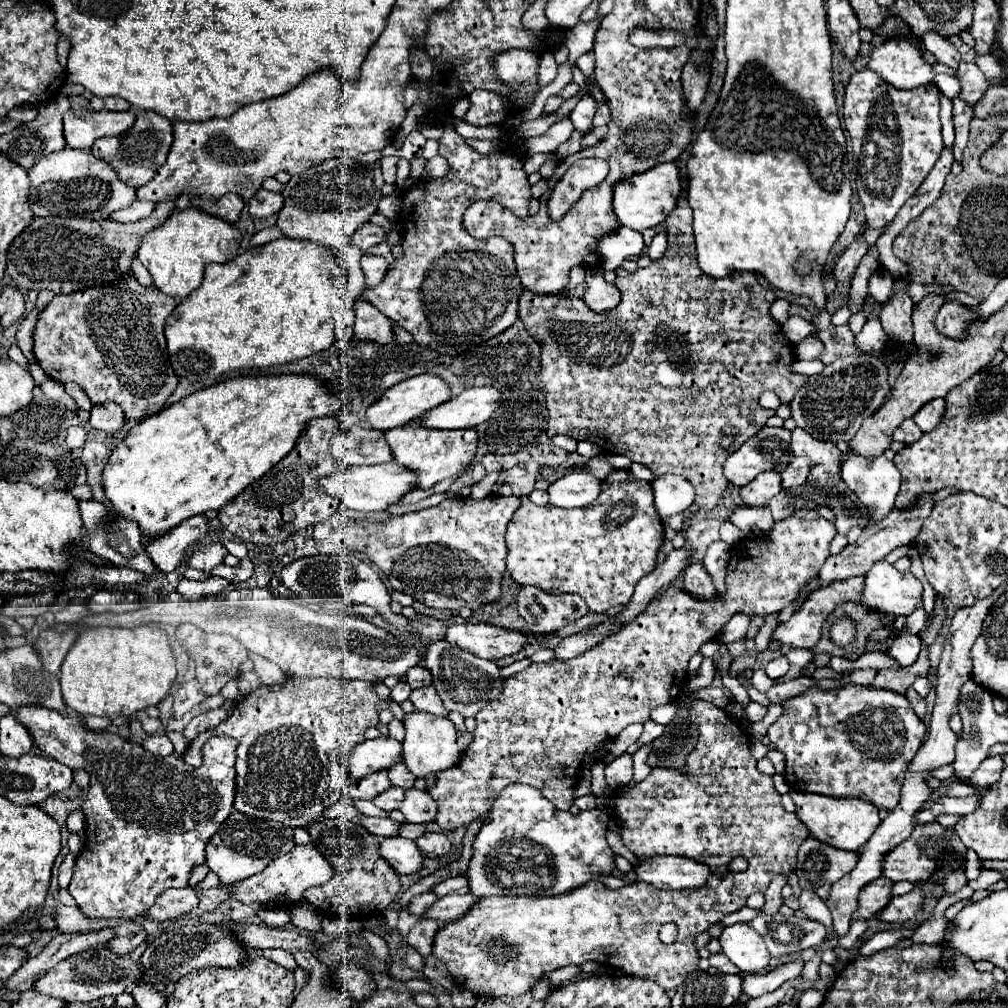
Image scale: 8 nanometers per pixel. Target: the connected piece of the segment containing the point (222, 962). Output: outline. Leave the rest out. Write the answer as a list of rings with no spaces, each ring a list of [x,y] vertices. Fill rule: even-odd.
[[[193,925],[193,927],[181,927],[179,931],[167,931],[153,939],[147,949],[139,957],[139,965],[143,965],[143,979],[139,983],[151,983],[159,989],[159,993],[165,997],[165,1001],[171,997],[173,985],[185,977],[187,973],[195,969],[219,969],[219,967],[237,967],[239,961],[249,951],[241,947],[227,929],[221,929],[217,925]]]

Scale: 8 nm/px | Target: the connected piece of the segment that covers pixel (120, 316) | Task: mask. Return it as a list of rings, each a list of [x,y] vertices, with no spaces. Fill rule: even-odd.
[[[131,273],[123,281],[95,285],[95,289],[75,291],[71,295],[55,295],[53,301],[41,311],[33,333],[33,355],[39,367],[55,381],[75,381],[83,387],[91,403],[115,401],[127,421],[139,421],[163,409],[167,397],[177,387],[177,377],[169,363],[169,353],[163,337],[163,321],[173,311],[177,301],[159,293],[155,287],[143,287]]]

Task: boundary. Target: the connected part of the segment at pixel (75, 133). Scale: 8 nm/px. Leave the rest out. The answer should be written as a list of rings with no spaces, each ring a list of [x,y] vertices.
[[[67,111],[63,115],[65,141],[71,149],[91,149],[95,139],[107,135],[119,135],[135,123],[135,111]]]

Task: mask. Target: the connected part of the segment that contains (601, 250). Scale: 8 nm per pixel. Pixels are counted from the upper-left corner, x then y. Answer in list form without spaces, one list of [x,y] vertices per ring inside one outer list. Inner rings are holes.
[[[619,227],[615,233],[605,233],[599,237],[597,253],[601,267],[607,271],[615,271],[627,257],[637,257],[643,253],[643,237],[639,231],[629,227]]]

